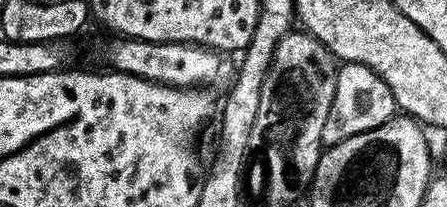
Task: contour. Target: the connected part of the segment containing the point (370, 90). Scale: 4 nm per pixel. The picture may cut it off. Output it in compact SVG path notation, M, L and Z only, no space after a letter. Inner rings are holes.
M344 62L336 70L334 81L333 101L325 124L321 127L322 146L339 144L349 137L373 130L394 117L397 106L389 85L371 68L364 64Z

